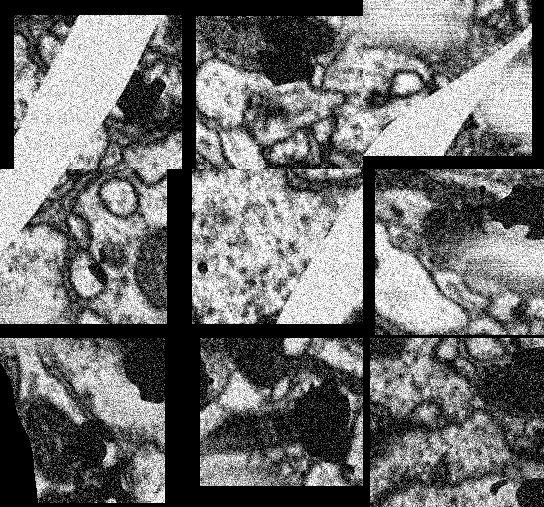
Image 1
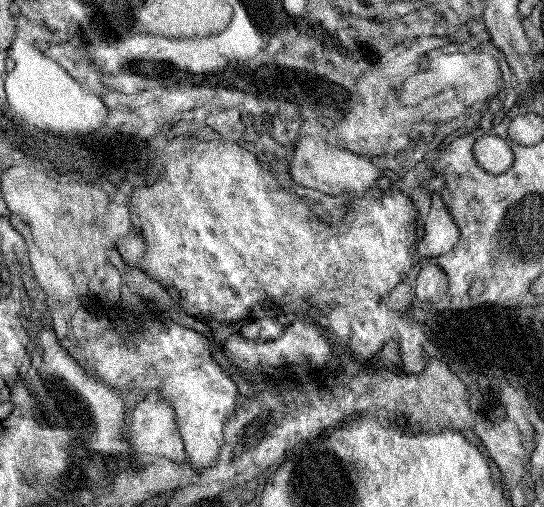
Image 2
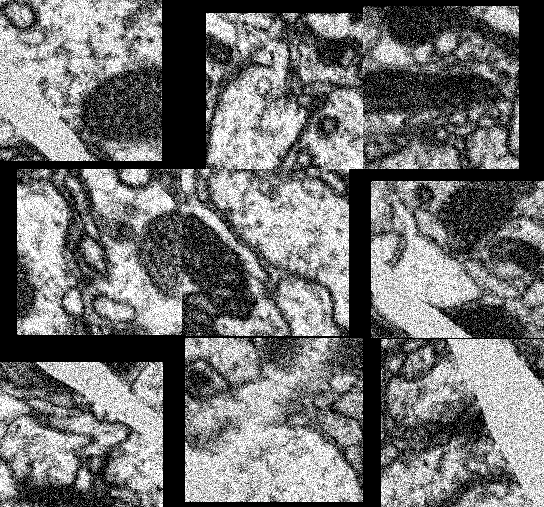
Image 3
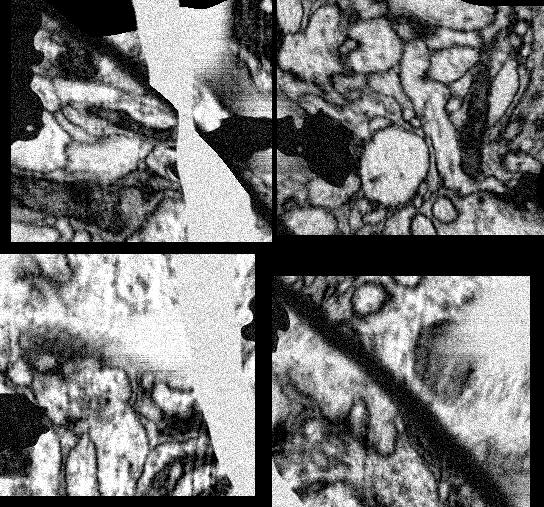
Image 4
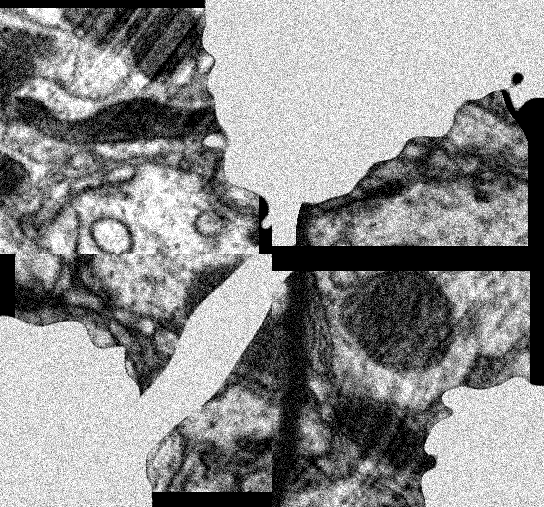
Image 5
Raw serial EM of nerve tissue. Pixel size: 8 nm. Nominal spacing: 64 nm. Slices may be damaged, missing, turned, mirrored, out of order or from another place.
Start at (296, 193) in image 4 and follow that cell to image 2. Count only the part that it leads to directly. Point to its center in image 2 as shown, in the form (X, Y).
(312, 128)

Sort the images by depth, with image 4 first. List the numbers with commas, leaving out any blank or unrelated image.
4, 2, 1, 3, 5

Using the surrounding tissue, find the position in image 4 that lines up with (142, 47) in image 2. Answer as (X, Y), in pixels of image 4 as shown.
(101, 94)

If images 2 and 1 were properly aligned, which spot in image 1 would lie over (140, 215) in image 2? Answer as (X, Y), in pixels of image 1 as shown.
(330, 102)

